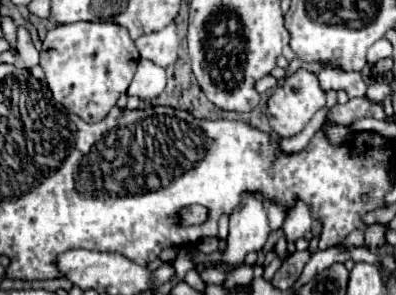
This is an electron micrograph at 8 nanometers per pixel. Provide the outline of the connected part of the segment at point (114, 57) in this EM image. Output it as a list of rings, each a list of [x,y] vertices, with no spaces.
[[[105,21],[105,23],[71,23],[71,25],[57,25],[47,33],[43,39],[43,49],[41,49],[41,67],[45,69],[45,81],[55,97],[55,101],[63,103],[67,111],[79,115],[87,123],[95,123],[103,119],[111,107],[117,103],[119,95],[127,91],[135,67],[139,61],[137,47],[133,39],[129,37],[129,31],[123,25]]]

